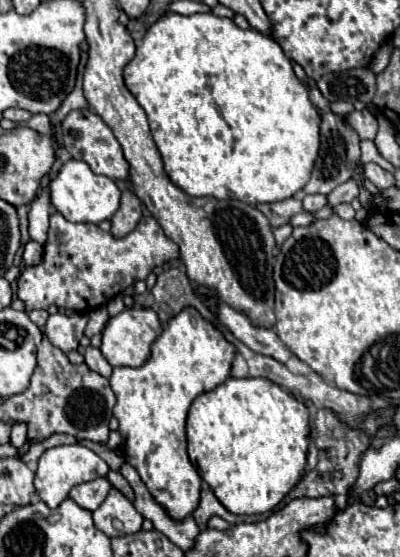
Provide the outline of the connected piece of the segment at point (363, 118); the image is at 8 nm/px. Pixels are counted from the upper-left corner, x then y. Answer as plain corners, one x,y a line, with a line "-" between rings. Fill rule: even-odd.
364,109
364,111
352,111
346,115
348,123
352,125
352,129
360,135
360,139
374,139
376,131
378,131
378,121
376,117

